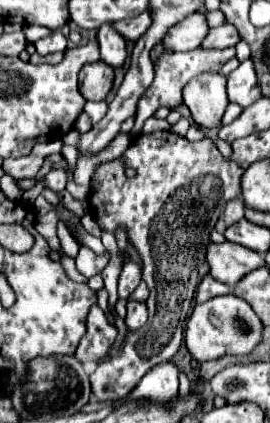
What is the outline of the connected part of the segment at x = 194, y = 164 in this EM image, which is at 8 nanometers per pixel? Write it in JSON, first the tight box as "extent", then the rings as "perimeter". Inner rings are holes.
{"extent":[89,131,243,405],"perimeter":[[[171,131],[149,133],[149,135],[141,133],[131,141],[129,149],[123,153],[121,159],[97,167],[93,175],[93,181],[97,185],[89,197],[91,211],[95,213],[97,223],[109,233],[113,233],[115,227],[121,223],[127,227],[129,241],[137,247],[143,259],[143,281],[147,283],[151,295],[147,299],[149,321],[145,323],[145,327],[139,327],[137,331],[133,331],[133,335],[127,335],[123,351],[107,359],[105,363],[99,363],[95,373],[89,375],[91,393],[95,401],[99,403],[111,401],[113,405],[117,405],[121,399],[125,399],[125,395],[129,395],[129,391],[133,391],[133,387],[137,387],[141,377],[153,365],[169,361],[177,353],[183,339],[185,319],[189,317],[193,309],[195,287],[199,285],[199,279],[201,279],[199,267],[205,261],[205,247],[209,243],[209,235],[225,203],[241,195],[241,175],[243,175],[243,169],[237,167],[233,161],[225,159],[209,137],[201,141],[189,141],[185,137],[177,137]],[[123,165],[133,167],[135,177],[127,177],[123,171]]]}

